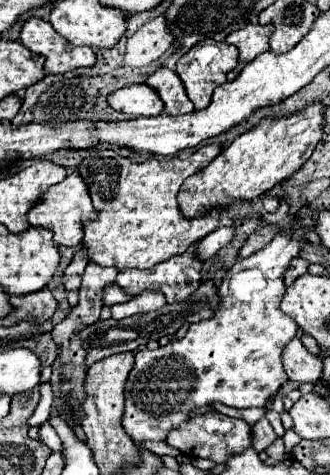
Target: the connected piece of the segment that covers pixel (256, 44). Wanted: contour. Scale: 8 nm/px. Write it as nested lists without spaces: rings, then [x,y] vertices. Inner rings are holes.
[[[249,23],[243,29],[227,35],[225,43],[231,43],[231,45],[235,45],[239,49],[237,67],[227,73],[227,79],[233,81],[249,61],[253,61],[259,53],[263,53],[263,51],[269,49],[269,35],[271,33],[273,33],[271,25],[263,27],[259,23]]]

